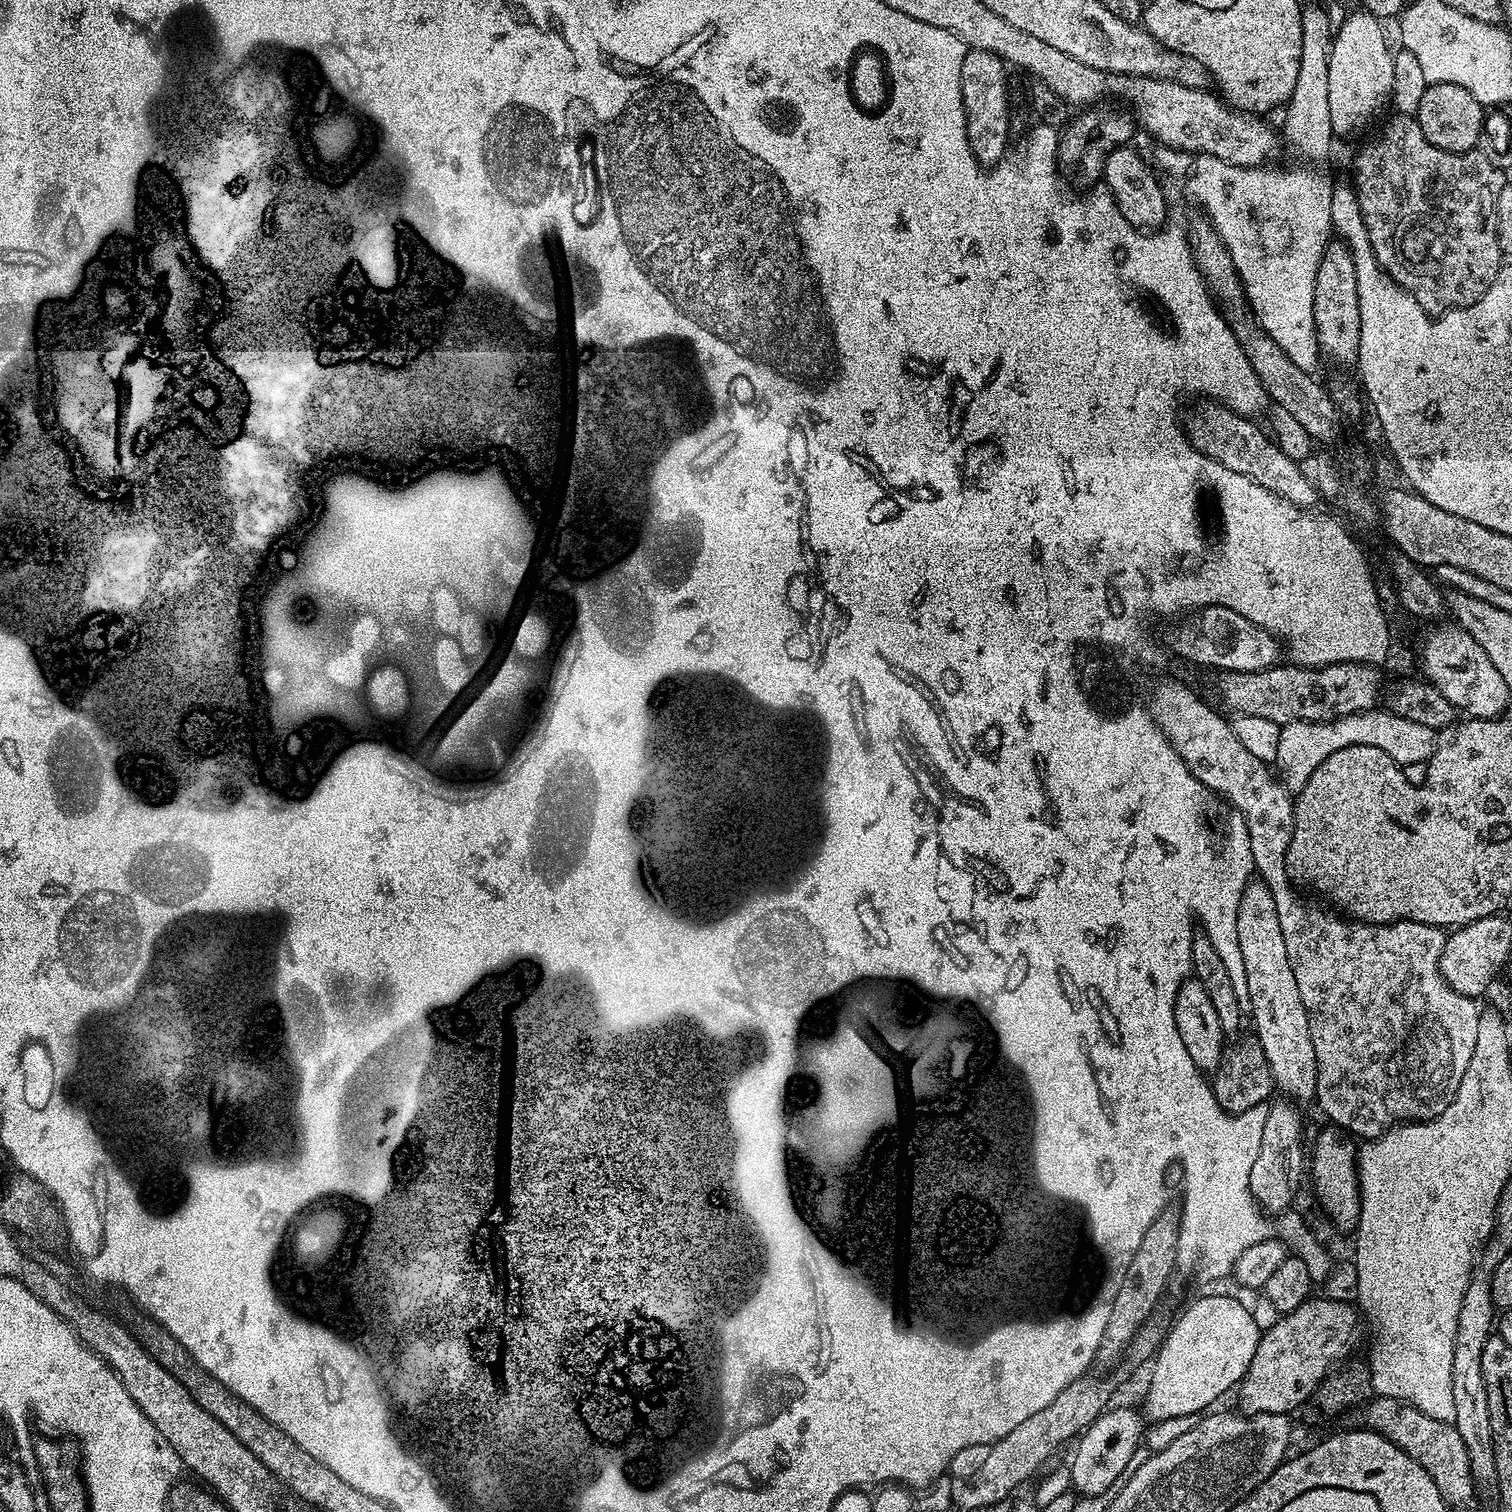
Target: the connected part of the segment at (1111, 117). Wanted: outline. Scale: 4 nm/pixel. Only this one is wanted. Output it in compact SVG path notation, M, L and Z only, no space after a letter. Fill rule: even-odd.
M1112 102L1093 104L1077 112L1080 113L1069 122L1068 129L1063 129L1056 151L1056 163L1061 176L1069 184L1080 190L1088 190L1094 186L1091 184L1101 183L1106 158L1114 149L1131 141L1128 139L1138 132L1138 125L1127 107Z

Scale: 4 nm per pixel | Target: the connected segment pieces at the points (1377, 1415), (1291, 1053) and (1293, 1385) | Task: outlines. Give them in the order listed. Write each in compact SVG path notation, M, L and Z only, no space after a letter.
M1376 1396L1363 1405L1364 1420L1367 1431L1384 1436L1394 1446L1398 1446L1410 1458L1419 1462L1420 1468L1434 1478L1434 1486L1438 1486L1438 1494L1447 1502L1449 1509L1468 1508L1476 1500L1478 1489L1472 1480L1470 1470L1470 1454L1466 1454L1466 1446L1462 1443L1462 1434L1458 1434L1456 1425L1438 1418L1430 1418L1430 1414L1422 1414L1401 1400Z
M1249 880L1242 894L1242 902L1238 904L1236 925L1243 970L1246 971L1247 1005L1252 1010L1256 1028L1254 1036L1266 1054L1273 1085L1279 1091L1281 1089L1285 1097L1297 1103L1313 1101L1317 1086L1317 1055L1313 1039L1310 1038L1309 1016L1302 1005L1294 970L1290 966L1282 928L1278 926L1278 910L1274 907L1274 898L1263 880Z
M1309 1298L1298 1310L1283 1313L1274 1326L1263 1329L1258 1350L1238 1385L1241 1413L1292 1414L1312 1397L1329 1372L1351 1357L1360 1340L1361 1313L1340 1300L1316 1299Z

